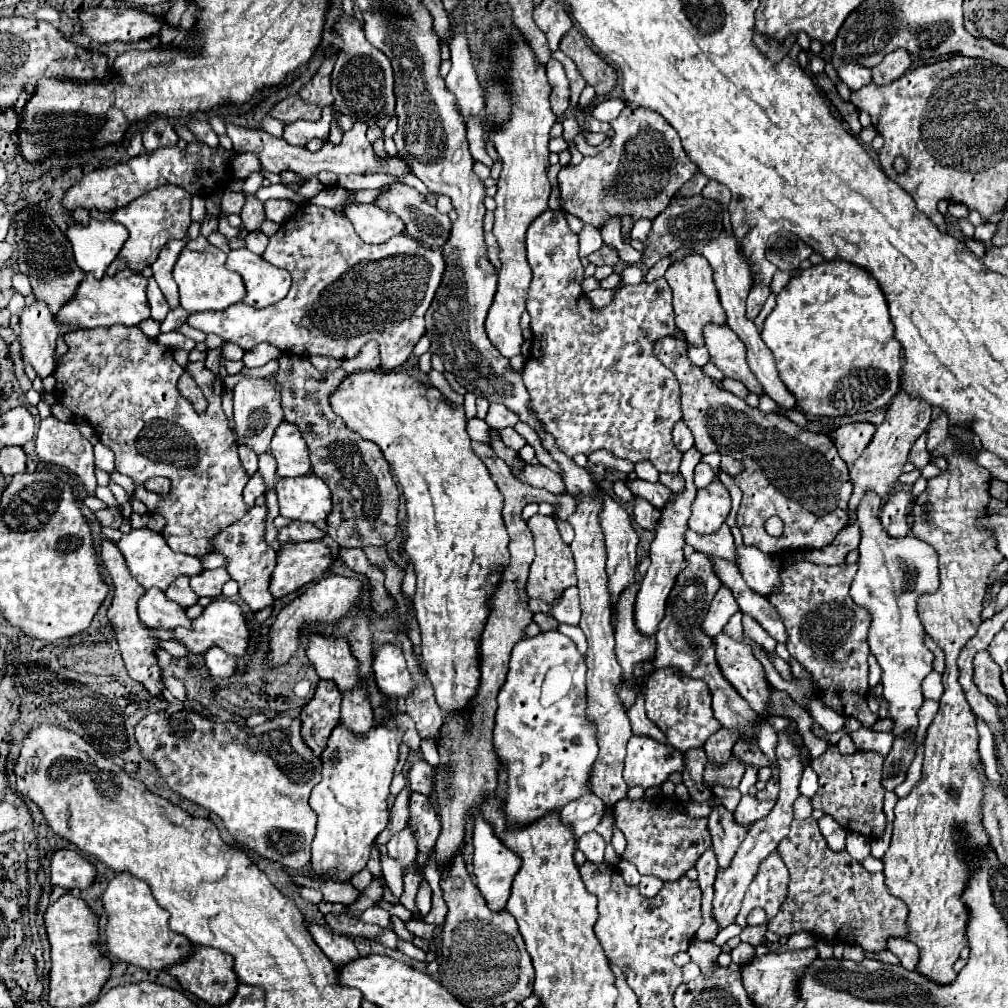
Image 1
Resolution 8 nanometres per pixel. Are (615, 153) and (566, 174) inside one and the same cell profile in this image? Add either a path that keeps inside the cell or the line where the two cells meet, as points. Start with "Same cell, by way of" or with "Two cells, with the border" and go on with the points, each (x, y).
Same cell, by way of (612, 168)

